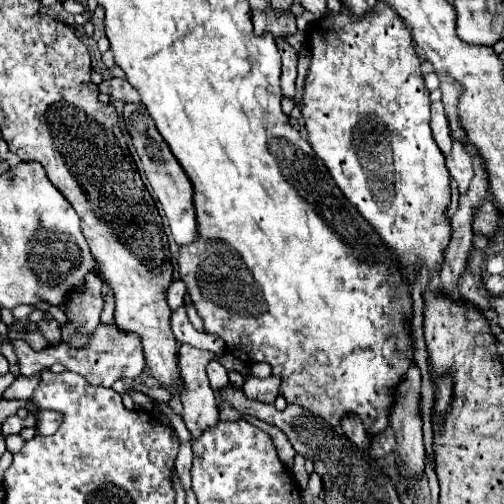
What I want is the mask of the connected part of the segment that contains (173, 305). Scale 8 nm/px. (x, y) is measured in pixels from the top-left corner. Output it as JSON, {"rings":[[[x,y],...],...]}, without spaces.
{"rings":[[[176,280],[170,284],[168,292],[166,292],[166,300],[168,300],[168,306],[170,310],[176,310],[184,304],[184,296],[186,296],[186,286],[182,284],[182,280]]]}

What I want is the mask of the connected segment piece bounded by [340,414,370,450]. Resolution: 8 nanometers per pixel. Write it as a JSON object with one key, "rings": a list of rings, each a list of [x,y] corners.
{"rings":[[[350,414],[350,416],[342,418],[340,426],[342,426],[344,436],[348,436],[348,440],[352,440],[352,444],[356,444],[356,448],[364,448],[366,450],[370,446],[370,438],[368,438],[362,422],[358,420],[358,416]]]}

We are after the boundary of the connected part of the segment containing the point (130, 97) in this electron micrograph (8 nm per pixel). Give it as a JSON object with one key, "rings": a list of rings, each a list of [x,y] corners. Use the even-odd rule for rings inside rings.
{"rings":[[[112,78],[102,81],[98,87],[101,93],[110,94],[116,100],[122,100],[122,102],[140,102],[138,92],[128,84],[126,79]]]}

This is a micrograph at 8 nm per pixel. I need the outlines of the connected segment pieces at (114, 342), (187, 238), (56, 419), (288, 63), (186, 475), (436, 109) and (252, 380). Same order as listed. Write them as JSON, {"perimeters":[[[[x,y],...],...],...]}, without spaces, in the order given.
{"perimeters":[[[[98,324],[94,334],[90,336],[90,340],[80,348],[74,348],[70,344],[60,342],[60,344],[56,344],[52,348],[44,348],[40,352],[36,352],[22,340],[14,340],[12,346],[14,346],[16,354],[18,354],[18,364],[20,364],[20,374],[22,376],[32,376],[38,370],[50,368],[52,364],[60,362],[60,364],[66,366],[66,370],[72,370],[72,372],[84,376],[90,384],[110,388],[116,380],[122,380],[122,378],[134,380],[134,378],[138,378],[146,368],[140,336],[136,336],[134,332],[124,332],[124,330],[116,328],[114,324],[112,326]]],[[[126,104],[126,128],[128,134],[132,138],[132,144],[142,160],[146,178],[150,182],[150,186],[154,188],[158,200],[162,202],[162,208],[166,212],[166,218],[170,222],[174,240],[184,246],[196,240],[198,230],[196,230],[196,214],[194,214],[194,204],[192,204],[192,184],[186,176],[186,172],[182,170],[182,166],[178,164],[178,160],[172,156],[168,144],[164,142],[164,138],[160,136],[160,132],[156,130],[156,126],[150,122],[150,126],[146,126],[146,118],[142,114],[144,110],[138,104]]],[[[42,410],[40,414],[40,422],[38,422],[38,432],[48,436],[48,434],[54,434],[58,428],[60,428],[60,412],[56,410]]],[[[276,40],[278,52],[282,54],[282,94],[294,98],[294,80],[296,80],[296,66],[298,54],[286,40]]],[[[180,440],[180,454],[176,458],[176,470],[186,490],[190,490],[190,466],[192,466],[192,448],[188,440]]],[[[432,102],[432,136],[438,144],[438,148],[442,150],[442,154],[448,154],[452,148],[452,136],[450,136],[450,128],[448,128],[448,118],[444,112],[442,102]]],[[[248,376],[242,390],[250,400],[272,404],[278,396],[278,386],[280,386],[280,378],[276,378],[276,376],[268,376],[268,378]]]]}

